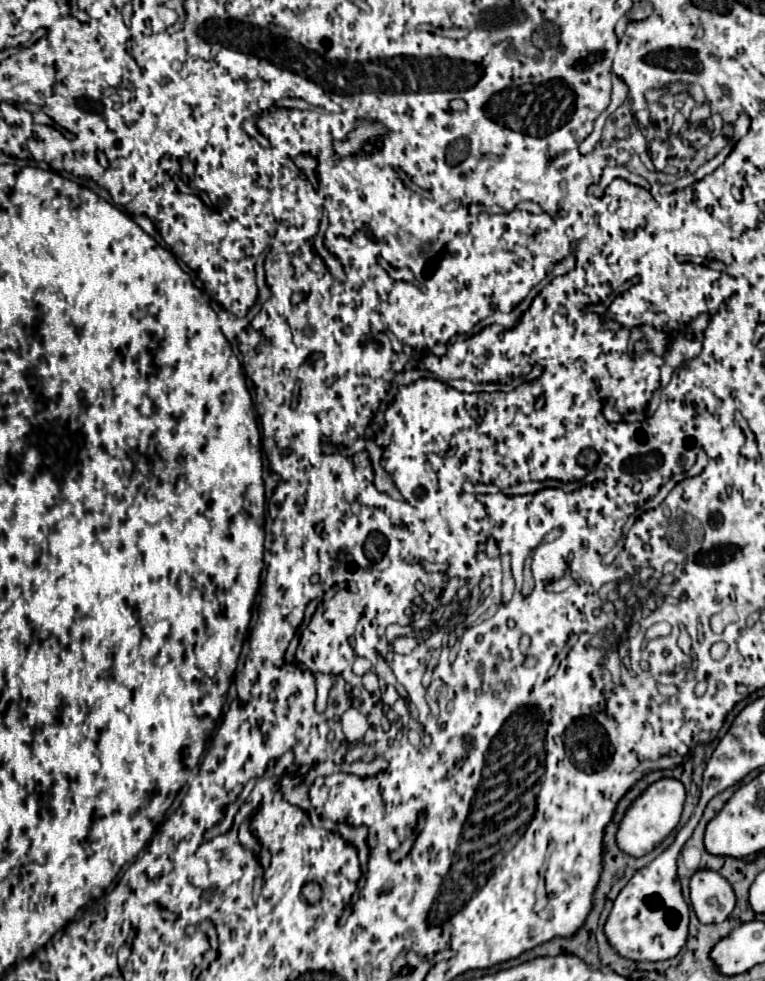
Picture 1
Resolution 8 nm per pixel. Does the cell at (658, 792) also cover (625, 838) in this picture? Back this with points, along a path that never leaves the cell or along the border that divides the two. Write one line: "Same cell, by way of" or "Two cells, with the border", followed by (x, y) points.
Same cell, by way of (639, 819)

